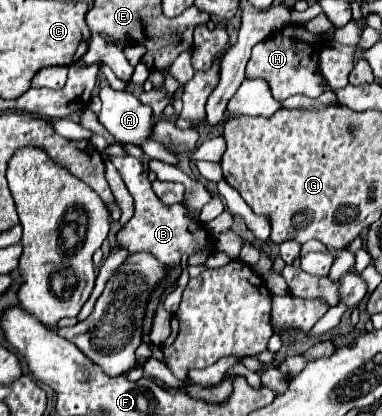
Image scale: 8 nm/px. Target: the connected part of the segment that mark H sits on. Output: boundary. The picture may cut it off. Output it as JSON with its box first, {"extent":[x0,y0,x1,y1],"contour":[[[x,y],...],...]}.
{"extent":[247,26,327,102],"contour":[[[287,26],[281,32],[277,32],[275,36],[269,36],[267,40],[259,42],[253,52],[251,52],[251,60],[247,64],[247,78],[265,78],[271,86],[273,98],[277,102],[283,102],[285,98],[293,96],[293,94],[303,94],[309,98],[317,98],[325,92],[327,88],[327,80],[323,78],[323,74],[317,68],[311,68],[311,64],[303,64],[303,54],[297,46],[297,38],[293,38],[293,28],[297,28],[299,32],[303,32],[299,26]]]}

